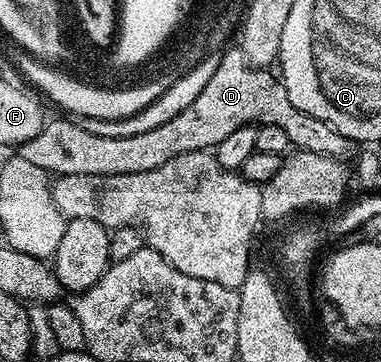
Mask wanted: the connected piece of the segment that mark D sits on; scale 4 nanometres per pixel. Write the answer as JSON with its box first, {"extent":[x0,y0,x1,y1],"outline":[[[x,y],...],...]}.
{"extent":[19,46,355,177],"outline":[[[240,46],[228,48],[220,53],[211,82],[207,82],[207,86],[203,86],[203,90],[195,97],[195,102],[191,102],[191,106],[187,106],[183,114],[175,114],[171,122],[163,122],[163,126],[155,126],[155,130],[107,138],[82,130],[68,118],[50,119],[41,127],[39,134],[31,138],[31,142],[19,145],[19,154],[27,158],[27,162],[39,166],[39,170],[54,177],[139,174],[155,170],[163,166],[163,162],[171,162],[171,158],[184,152],[216,149],[217,144],[227,138],[227,134],[235,134],[235,130],[240,128],[274,124],[279,126],[279,130],[283,130],[283,134],[287,134],[294,149],[311,154],[349,158],[355,148],[355,141],[327,126],[327,122],[319,122],[319,118],[303,114],[303,110],[299,110],[299,106],[294,106],[291,98],[287,98],[285,85],[274,73],[272,76],[272,71],[254,68]]]}

